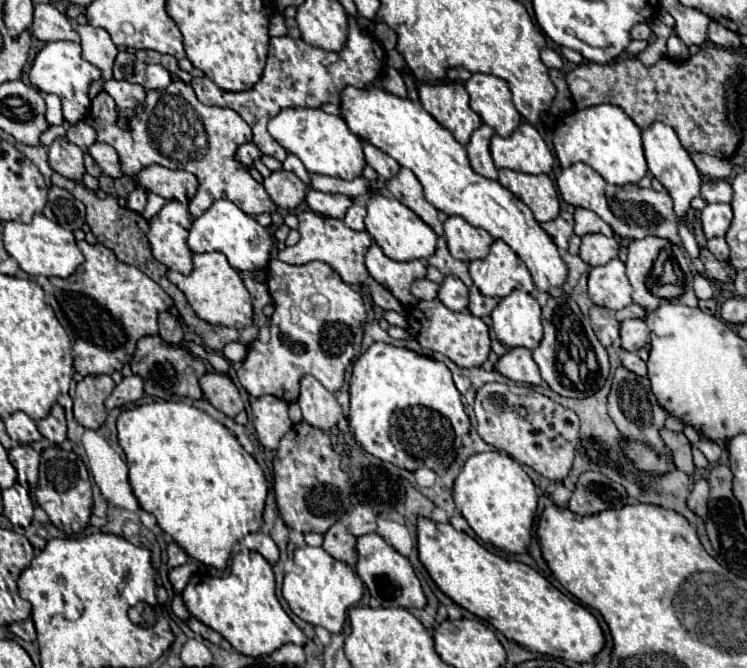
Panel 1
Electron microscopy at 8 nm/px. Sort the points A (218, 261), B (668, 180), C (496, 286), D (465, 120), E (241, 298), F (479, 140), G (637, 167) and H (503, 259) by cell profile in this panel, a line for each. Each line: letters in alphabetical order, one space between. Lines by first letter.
A E
B
C H
D
F
G

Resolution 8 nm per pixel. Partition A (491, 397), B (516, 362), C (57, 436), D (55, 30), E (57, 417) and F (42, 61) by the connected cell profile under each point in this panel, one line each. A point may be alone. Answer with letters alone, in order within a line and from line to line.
A
B
C E
D
F

